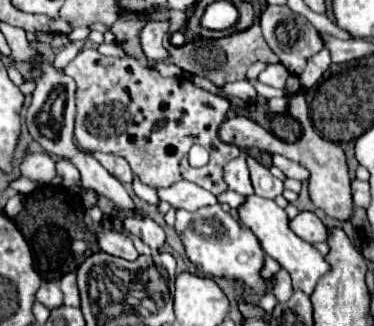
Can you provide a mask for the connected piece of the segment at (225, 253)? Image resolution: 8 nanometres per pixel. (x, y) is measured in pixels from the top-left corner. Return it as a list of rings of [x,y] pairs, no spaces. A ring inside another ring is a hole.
[[[220,205],[202,207],[194,213],[178,209],[174,227],[186,249],[188,261],[192,261],[206,277],[222,277],[230,281],[232,287],[236,287],[238,291],[248,291],[258,297],[272,293],[280,303],[290,299],[290,295],[294,293],[292,279],[286,269],[280,269],[270,279],[260,277],[260,271],[264,269],[264,251],[258,243],[258,237],[248,227],[242,229],[242,223],[226,213]]]

